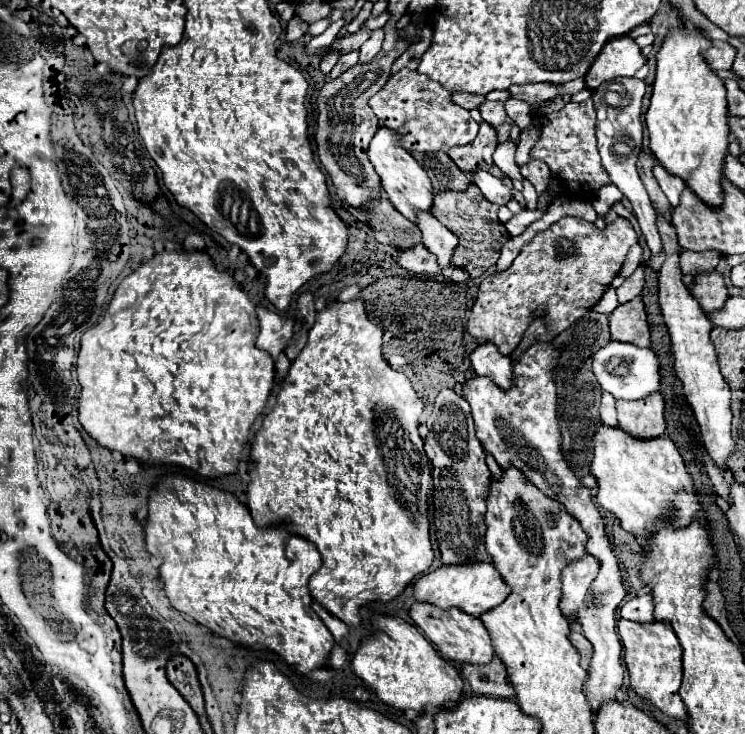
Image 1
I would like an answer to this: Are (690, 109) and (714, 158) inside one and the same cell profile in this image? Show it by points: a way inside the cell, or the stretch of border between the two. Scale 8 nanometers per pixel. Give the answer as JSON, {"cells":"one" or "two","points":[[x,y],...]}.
{"cells":"one","points":[[704,133]]}

